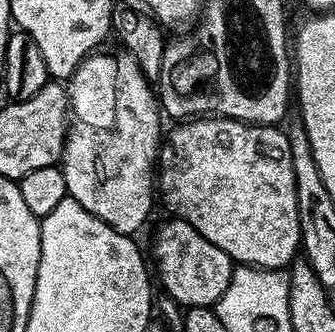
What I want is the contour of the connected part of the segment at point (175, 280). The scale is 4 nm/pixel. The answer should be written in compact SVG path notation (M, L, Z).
M171 217L168 220L160 225L155 235L155 267L164 289L180 308L214 308L231 280L233 260L217 249L213 241L201 237L184 219Z

